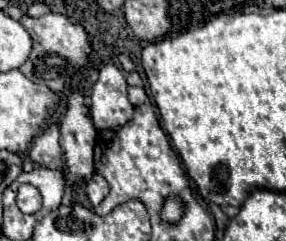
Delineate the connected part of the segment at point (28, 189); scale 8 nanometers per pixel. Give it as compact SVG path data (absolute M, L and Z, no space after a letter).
M22 184L18 190L18 206L22 212L26 214L34 214L40 210L42 200L40 200L40 192L36 190L36 186L32 184Z

